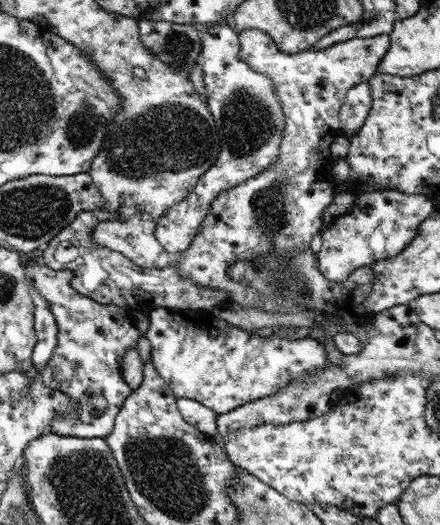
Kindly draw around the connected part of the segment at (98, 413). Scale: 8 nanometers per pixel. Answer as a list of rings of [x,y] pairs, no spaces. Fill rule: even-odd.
[[[29,264],[25,272],[32,280],[33,293],[42,296],[54,314],[58,328],[57,346],[45,369],[39,373],[45,386],[68,394],[78,406],[78,415],[57,415],[48,431],[59,436],[84,439],[105,438],[115,426],[117,414],[133,388],[122,377],[121,361],[129,347],[137,347],[139,330],[131,307],[99,304],[83,296],[70,284],[71,271],[57,271],[46,266]]]

